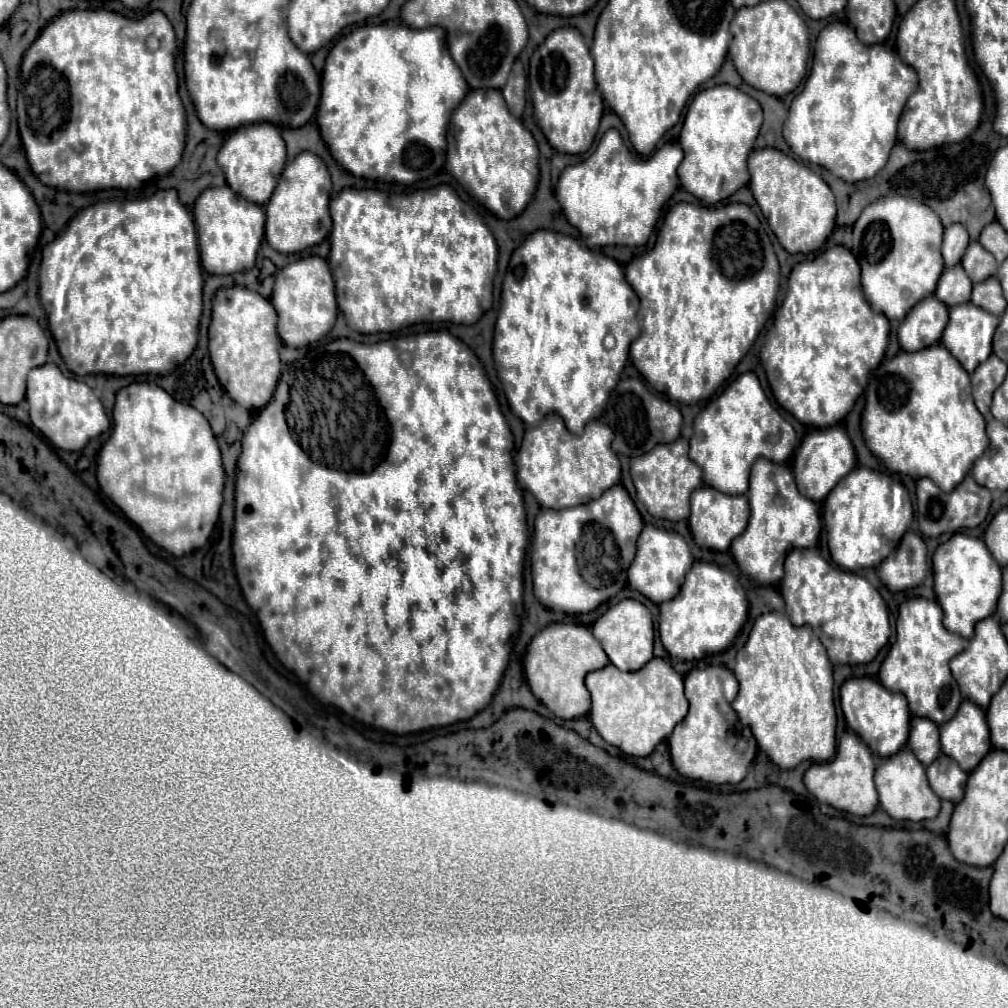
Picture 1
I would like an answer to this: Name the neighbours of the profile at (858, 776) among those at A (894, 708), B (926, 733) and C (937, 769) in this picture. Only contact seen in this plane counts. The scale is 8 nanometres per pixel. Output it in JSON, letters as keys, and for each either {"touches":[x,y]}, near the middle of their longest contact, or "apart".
{"A":{"touches":[863,742]},"B":"apart","C":"apart"}

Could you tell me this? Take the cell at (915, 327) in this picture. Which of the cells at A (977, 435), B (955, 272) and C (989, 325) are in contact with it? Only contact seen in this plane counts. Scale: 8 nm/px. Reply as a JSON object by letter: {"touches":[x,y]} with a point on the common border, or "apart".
{"A":{"touches":[918,349]},"B":{"touches":[941,300]},"C":{"touches":[947,322]}}

